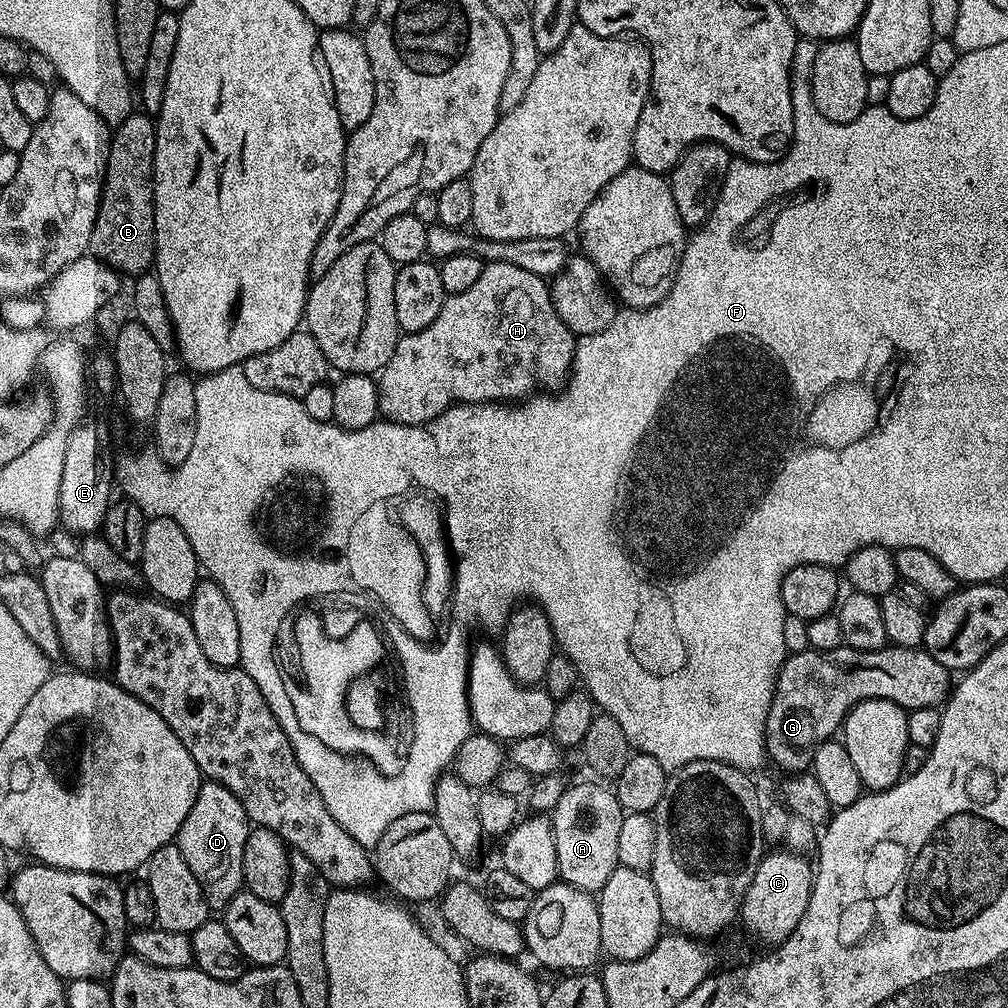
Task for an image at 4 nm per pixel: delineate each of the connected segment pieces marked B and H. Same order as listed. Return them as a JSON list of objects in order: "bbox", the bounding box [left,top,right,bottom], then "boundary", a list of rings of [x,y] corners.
[{"bbox":[91,111,156,278],"boundary":[[[133,111],[131,116],[127,116],[120,124],[115,125],[114,135],[111,137],[108,146],[108,172],[104,176],[104,193],[100,196],[100,209],[98,210],[98,218],[94,226],[94,234],[92,235],[91,255],[97,260],[102,260],[111,268],[116,269],[117,273],[125,274],[129,272],[132,278],[147,273],[153,267],[156,259],[156,223],[154,222],[154,206],[152,205],[152,163],[156,157],[156,121],[151,115],[145,114],[143,111]]]},{"bbox":[379,261,577,424],"boundary":[[[491,261],[485,265],[482,277],[478,278],[474,286],[462,294],[449,295],[443,304],[438,318],[418,332],[409,332],[401,335],[398,346],[390,358],[390,362],[379,373],[379,415],[385,421],[393,424],[429,424],[431,420],[437,420],[445,411],[458,403],[462,404],[487,404],[489,402],[520,402],[533,395],[537,390],[560,390],[565,387],[569,379],[572,363],[576,354],[577,337],[568,329],[566,322],[562,320],[556,309],[555,300],[552,298],[551,287],[547,281],[520,266],[513,263]]]}]

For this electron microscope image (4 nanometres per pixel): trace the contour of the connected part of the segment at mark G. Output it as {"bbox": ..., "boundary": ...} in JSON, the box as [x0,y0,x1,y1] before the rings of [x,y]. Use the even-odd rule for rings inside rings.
{"bbox":[764,646,950,774],"boundary":[[[841,646],[831,648],[828,652],[794,652],[781,664],[764,727],[764,747],[767,759],[771,763],[773,760],[784,774],[807,773],[816,745],[823,740],[833,739],[849,710],[864,700],[889,700],[905,710],[935,708],[947,701],[950,695],[950,673],[931,654],[925,652],[923,647],[881,646],[875,650],[860,648]]]}

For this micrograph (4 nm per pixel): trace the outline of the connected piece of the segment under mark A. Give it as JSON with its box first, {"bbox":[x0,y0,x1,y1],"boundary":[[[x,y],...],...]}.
{"bbox":[550,783,626,894],"boundary":[[[572,783],[565,787],[550,812],[560,867],[558,876],[563,883],[589,894],[599,893],[606,886],[610,874],[618,867],[618,830],[622,830],[625,815],[626,809],[618,802],[611,787]]]}

